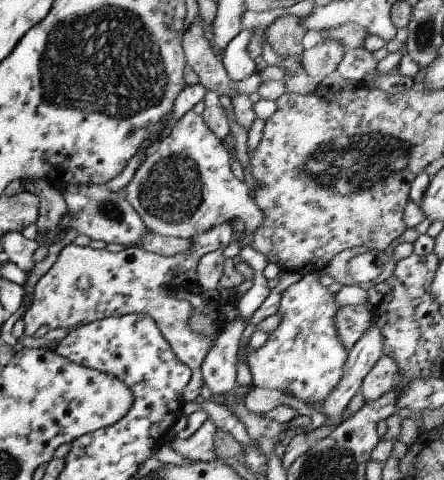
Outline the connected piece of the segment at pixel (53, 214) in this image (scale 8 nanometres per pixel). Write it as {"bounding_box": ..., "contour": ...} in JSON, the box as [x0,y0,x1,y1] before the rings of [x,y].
{"bounding_box":[23,179,67,263],"contour":[[[32,179],[32,181],[23,182],[23,185],[27,192],[34,194],[39,200],[34,222],[40,239],[36,240],[38,247],[32,254],[34,263],[38,263],[46,257],[48,243],[60,235],[61,230],[58,227],[58,221],[62,219],[62,215],[67,213],[66,204],[62,199],[61,192],[57,190],[56,186],[52,186],[49,180]]]}

